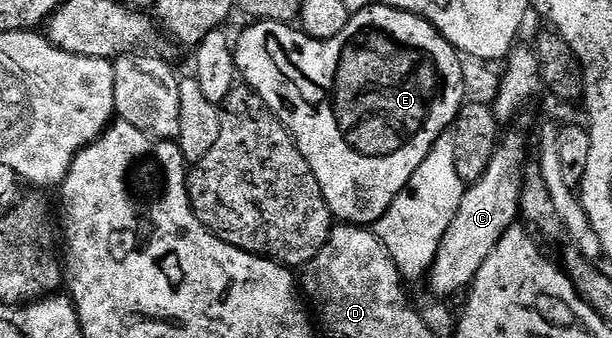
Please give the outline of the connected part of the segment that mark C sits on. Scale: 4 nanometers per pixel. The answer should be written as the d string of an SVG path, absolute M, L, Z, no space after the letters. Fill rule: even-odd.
M509 134L500 139L491 156L483 176L466 189L463 204L451 228L439 244L439 252L433 260L433 267L427 275L427 283L434 290L436 297L448 299L448 294L468 291L473 285L483 260L491 256L495 244L509 231L509 227L518 221L521 208L521 183L525 166L525 138L521 134Z

